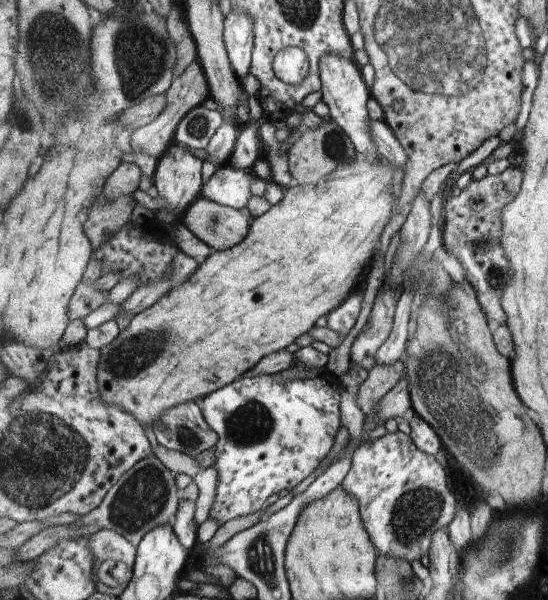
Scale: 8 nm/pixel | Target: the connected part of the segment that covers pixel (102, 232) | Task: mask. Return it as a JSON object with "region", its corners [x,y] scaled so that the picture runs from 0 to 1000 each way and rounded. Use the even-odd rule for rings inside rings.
{"region":[[[188,323],[172,338],[161,357],[153,385],[170,408],[168,417],[181,417],[195,407],[223,380],[237,372],[243,340],[237,327],[223,327],[188,340]]]}

